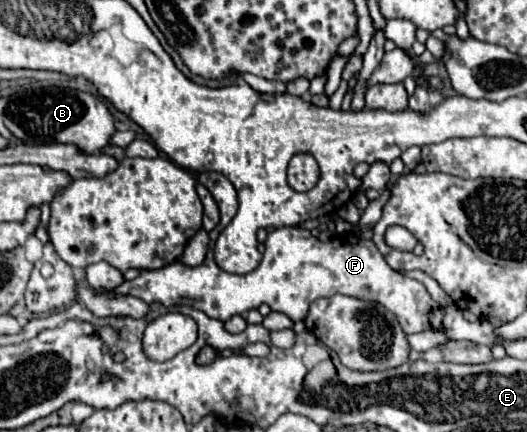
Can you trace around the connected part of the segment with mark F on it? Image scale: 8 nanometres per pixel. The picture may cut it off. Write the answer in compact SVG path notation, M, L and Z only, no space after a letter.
M202 172L198 176L198 182L208 188L208 192L212 194L212 198L220 208L220 222L210 232L210 246L208 246L206 260L196 268L184 266L180 262L172 262L158 270L144 270L138 278L124 282L114 292L136 296L146 304L160 302L164 306L176 306L176 304L194 306L196 310L202 310L210 318L218 318L222 322L226 322L236 314L246 314L248 310L258 308L260 304L268 304L274 312L282 312L290 320L304 320L308 304L314 302L316 298L332 296L332 294L348 294L362 300L374 300L386 306L392 314L396 314L406 334L444 328L442 322L444 308L436 300L432 300L424 284L414 278L402 276L400 272L394 272L382 258L376 244L356 234L340 234L328 242L322 242L304 228L296 228L296 226L276 228L266 238L264 258L256 270L244 276L224 272L222 268L216 266L212 258L212 248L220 230L236 214L236 206L238 206L236 190L230 184L230 180L218 172Z

